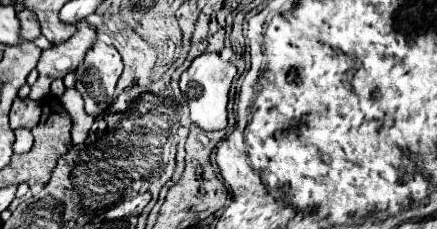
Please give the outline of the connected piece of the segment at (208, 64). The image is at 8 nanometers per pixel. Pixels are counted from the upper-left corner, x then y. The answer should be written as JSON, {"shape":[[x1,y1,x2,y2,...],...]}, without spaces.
{"shape":[[205,52,197,56,191,66,181,74,181,92,189,98,191,120,203,130,223,130,227,126,227,92,237,74,237,68,231,62,223,62,217,52]]}

